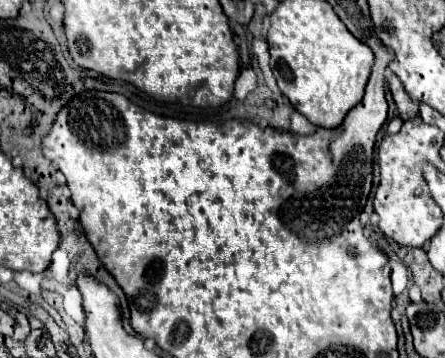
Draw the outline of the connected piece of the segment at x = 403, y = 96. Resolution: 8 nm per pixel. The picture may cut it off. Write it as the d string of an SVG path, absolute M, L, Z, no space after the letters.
M391 76L391 78L389 78L389 90L391 90L391 96L393 96L395 104L397 104L399 116L401 116L403 120L415 118L415 116L419 114L419 104L407 96L407 92L403 90L403 86L401 86L401 82L399 82L397 76Z

